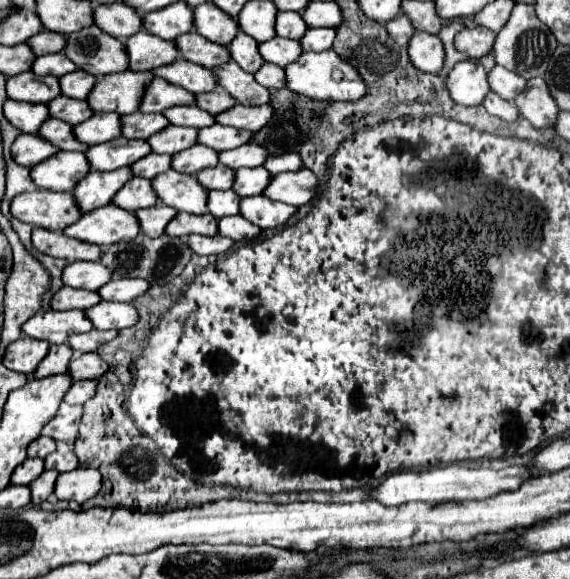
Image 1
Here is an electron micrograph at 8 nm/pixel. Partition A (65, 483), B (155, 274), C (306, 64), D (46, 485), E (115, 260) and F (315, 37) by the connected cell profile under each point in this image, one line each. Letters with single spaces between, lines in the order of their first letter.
A
B E
C
D
F

